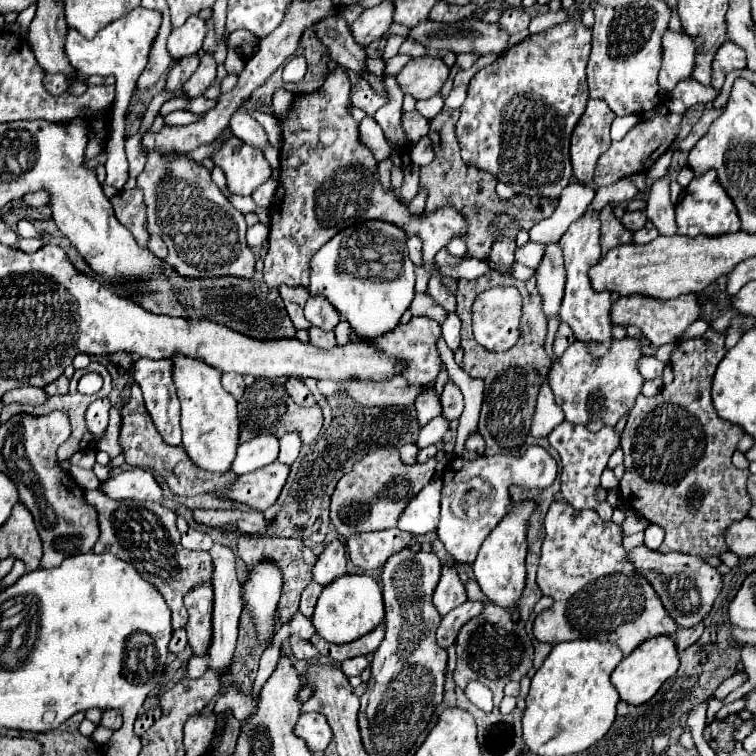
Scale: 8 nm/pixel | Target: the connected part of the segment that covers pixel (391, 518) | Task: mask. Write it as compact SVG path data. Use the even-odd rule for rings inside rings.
M381 448L355 462L353 470L347 472L335 486L331 496L331 522L343 538L355 532L373 532L395 528L405 506L419 494L419 490L431 482L435 474L435 456L423 464L407 466L399 460L397 448Z

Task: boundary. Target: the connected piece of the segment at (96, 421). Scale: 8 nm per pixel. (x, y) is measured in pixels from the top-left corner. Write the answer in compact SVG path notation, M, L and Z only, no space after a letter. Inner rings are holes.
M99 398L99 400L95 400L95 402L87 408L87 412L85 412L85 422L87 422L89 432L93 432L95 442L103 436L103 432L105 432L105 428L107 428L109 408L111 408L111 402L109 402L107 398Z

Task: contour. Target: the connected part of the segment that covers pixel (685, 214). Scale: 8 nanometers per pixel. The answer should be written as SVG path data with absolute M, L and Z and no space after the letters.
M711 170L709 174L703 174L699 178L693 178L687 186L681 202L677 204L677 234L695 238L699 234L705 236L723 236L729 232L739 232L741 222L737 218L737 210L731 202L731 198L725 194L721 184L717 182L717 174Z

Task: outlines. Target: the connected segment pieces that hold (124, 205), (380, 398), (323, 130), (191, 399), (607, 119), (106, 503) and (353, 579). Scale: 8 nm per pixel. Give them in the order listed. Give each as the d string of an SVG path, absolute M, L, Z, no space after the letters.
M139 188L127 192L119 190L111 198L111 204L117 220L133 232L139 246L145 246L149 240L149 232L147 232L147 216L145 216L145 202L141 190Z
M395 376L385 382L343 382L347 394L363 406L393 406L393 404L415 404L417 394L429 386L413 386L403 376Z
M335 70L323 82L321 90L317 90L319 94L297 94L289 110L281 114L281 174L277 194L269 206L269 252L263 268L267 286L309 286L309 262L313 254L329 238L345 230L345 226L357 222L383 220L401 226L407 236L417 234L423 240L424 268L431 274L439 274L433 270L433 256L451 238L465 234L465 218L453 206L415 216L409 212L409 204L395 196L393 188L385 190L381 186L379 162L361 144L359 122L349 112L349 88L349 78L341 70Z
M181 352L173 354L171 362L173 382L181 400L181 428L185 452L203 470L227 472L239 446L239 420L235 398L221 386L221 372L207 362Z
M589 100L571 136L571 166L579 182L589 184L599 156L609 148L609 128L615 120L613 110L601 100Z
M85 490L85 500L97 510L99 520L99 540L93 546L93 552L109 552L137 568L137 572L153 584L165 598L171 608L173 630L187 624L187 610L183 606L183 596L199 582L211 580L213 564L209 552L203 550L185 550L181 546L181 534L175 526L175 512L165 508L159 502L133 502L133 500L111 500L99 490Z
M347 574L323 588L311 622L317 634L327 642L347 644L369 634L373 628L377 628L383 622L383 618L385 618L385 608L377 580L367 574L353 574L353 576Z

